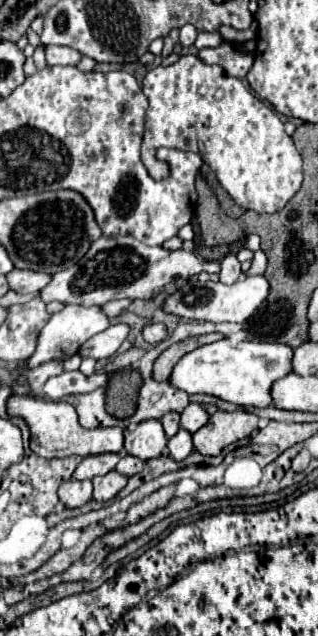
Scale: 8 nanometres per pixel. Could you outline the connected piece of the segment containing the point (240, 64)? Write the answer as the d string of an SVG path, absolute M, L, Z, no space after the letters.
M223 41L215 49L201 49L199 59L203 63L209 63L209 65L219 65L219 67L223 67L223 71L227 75L239 77L239 79L243 79L253 65L253 55L251 53L239 53L227 41Z

